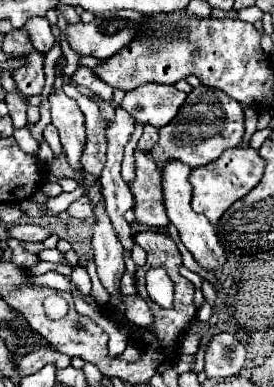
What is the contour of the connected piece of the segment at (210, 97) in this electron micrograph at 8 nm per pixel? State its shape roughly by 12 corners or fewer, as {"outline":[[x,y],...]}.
{"outline":[[201,85],[149,153],[191,169],[241,143],[241,103]]}

